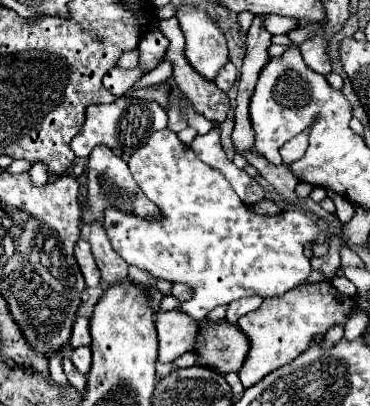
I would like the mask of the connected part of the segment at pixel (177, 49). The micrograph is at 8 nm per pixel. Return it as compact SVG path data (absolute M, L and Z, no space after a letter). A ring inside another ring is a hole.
M175 17L161 21L159 31L169 39L165 61L171 61L173 77L179 89L193 101L197 113L201 113L209 121L223 123L229 111L229 99L213 81L201 77L185 59L185 53L183 53L185 37L179 29L179 21Z

